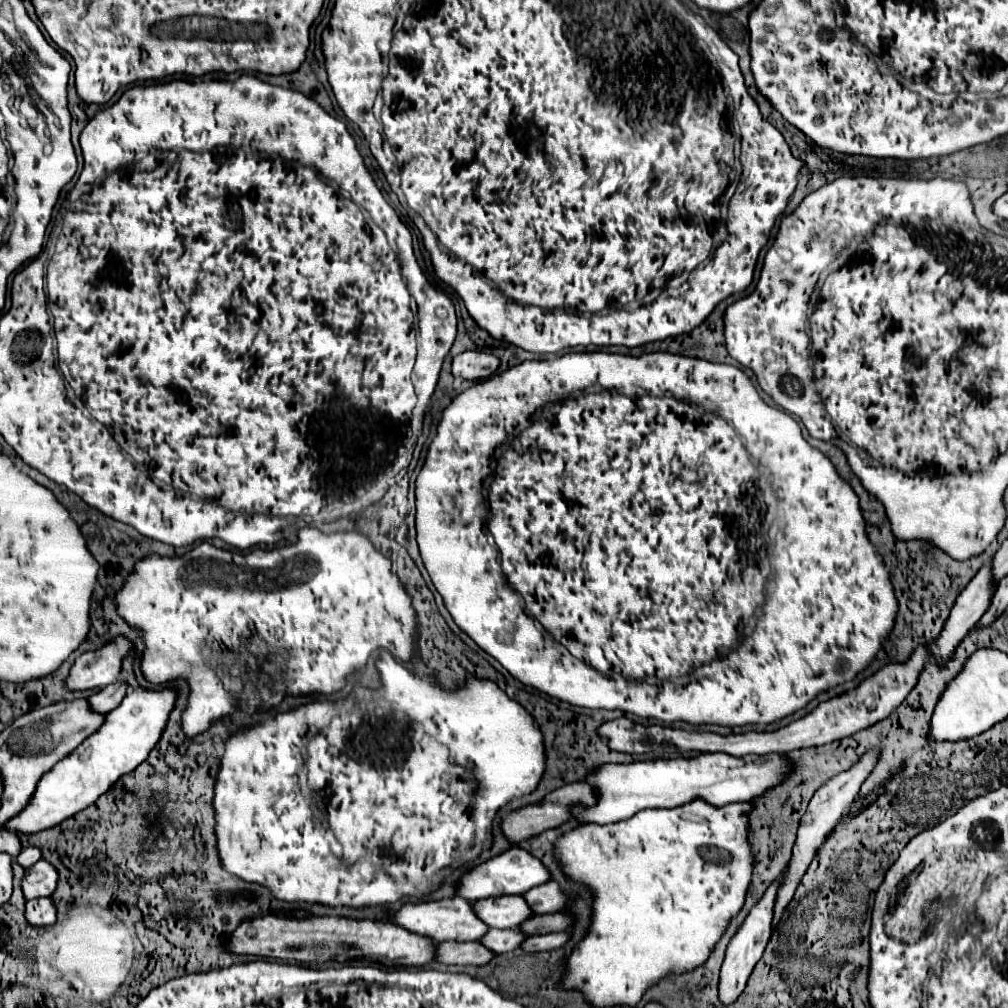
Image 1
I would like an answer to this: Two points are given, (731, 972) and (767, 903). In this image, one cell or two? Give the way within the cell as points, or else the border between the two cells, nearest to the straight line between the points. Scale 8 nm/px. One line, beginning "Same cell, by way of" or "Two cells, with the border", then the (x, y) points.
Same cell, by way of (741, 954), (761, 909)

